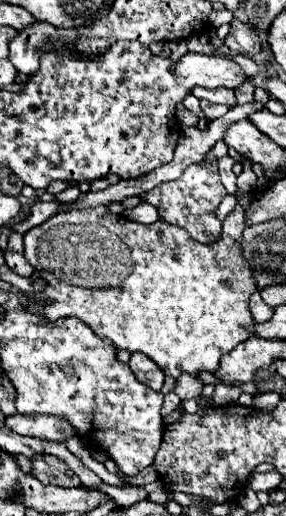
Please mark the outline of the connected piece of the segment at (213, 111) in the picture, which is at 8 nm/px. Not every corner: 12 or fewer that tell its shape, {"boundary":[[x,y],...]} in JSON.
{"boundary":[[202,100],[200,106],[204,116],[210,120],[226,114],[230,106],[210,104]]}

